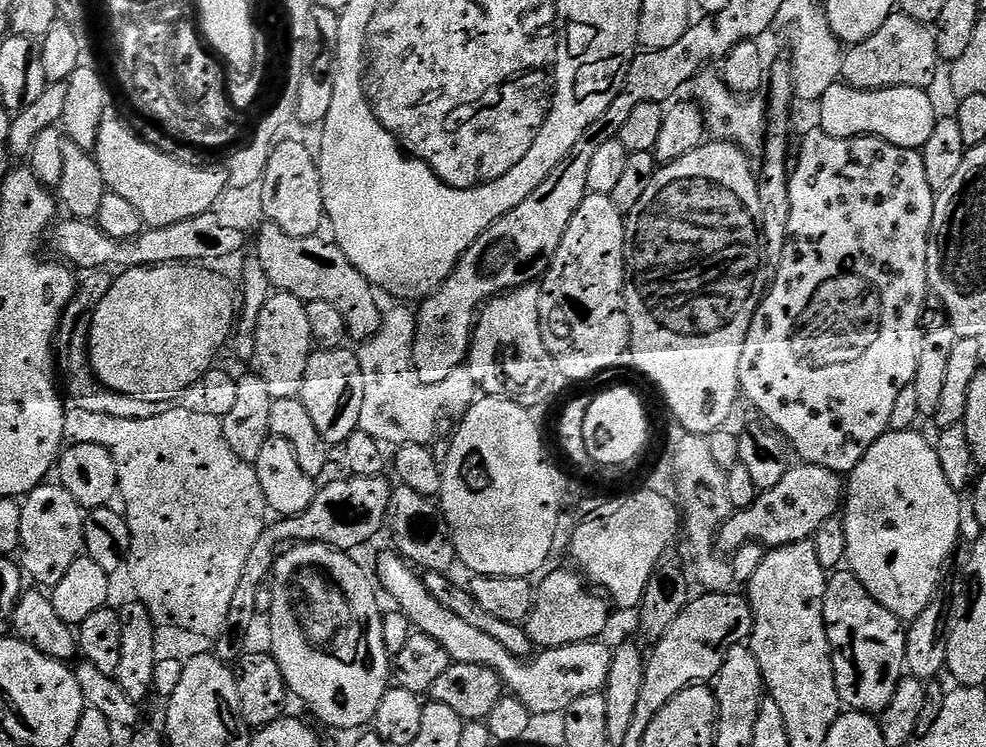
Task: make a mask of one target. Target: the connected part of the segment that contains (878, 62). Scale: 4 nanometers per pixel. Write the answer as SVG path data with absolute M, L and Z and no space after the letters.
M896 10L886 18L886 22L882 22L882 26L878 26L878 30L874 30L874 34L870 34L870 38L851 45L844 52L842 76L855 88L910 86L928 90L940 67L942 61L935 31L918 18Z

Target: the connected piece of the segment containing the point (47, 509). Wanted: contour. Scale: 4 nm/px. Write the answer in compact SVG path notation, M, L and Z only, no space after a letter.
M45 482L29 492L22 500L22 568L29 581L37 580L39 587L51 590L62 582L70 566L84 552L85 509L59 482Z

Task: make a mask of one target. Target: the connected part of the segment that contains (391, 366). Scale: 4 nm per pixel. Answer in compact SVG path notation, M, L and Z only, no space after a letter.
M396 306L387 309L378 334L363 341L356 352L365 385L359 431L370 434L370 438L379 440L385 446L431 445L440 428L444 411L452 412L460 407L463 409L473 403L478 392L474 374L470 374L466 366L454 370L450 378L442 378L442 382L424 382L417 374L414 362L408 364L408 356L413 356L416 330L414 308Z

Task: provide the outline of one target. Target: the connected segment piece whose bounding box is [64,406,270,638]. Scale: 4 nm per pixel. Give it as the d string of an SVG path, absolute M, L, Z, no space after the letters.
M69 407L64 413L66 418L66 430L64 431L65 441L73 444L97 444L106 450L114 458L114 466L118 470L118 496L126 509L127 522L132 535L132 549L128 555L126 572L132 575L132 584L136 587L135 599L150 610L152 620L161 629L181 628L184 632L193 632L196 636L219 637L220 631L224 628L226 614L230 614L230 601L234 598L234 590L238 590L238 581L242 579L242 570L246 566L246 557L254 542L258 542L258 534L262 534L266 527L264 515L269 515L270 509L266 498L262 494L262 486L258 482L258 474L255 467L247 460L240 460L234 450L230 450L230 442L226 442L224 433L224 422L221 417L211 416L203 410L195 412L192 408L165 407L162 414L154 414L152 418L122 418L119 414L82 410L81 408Z

